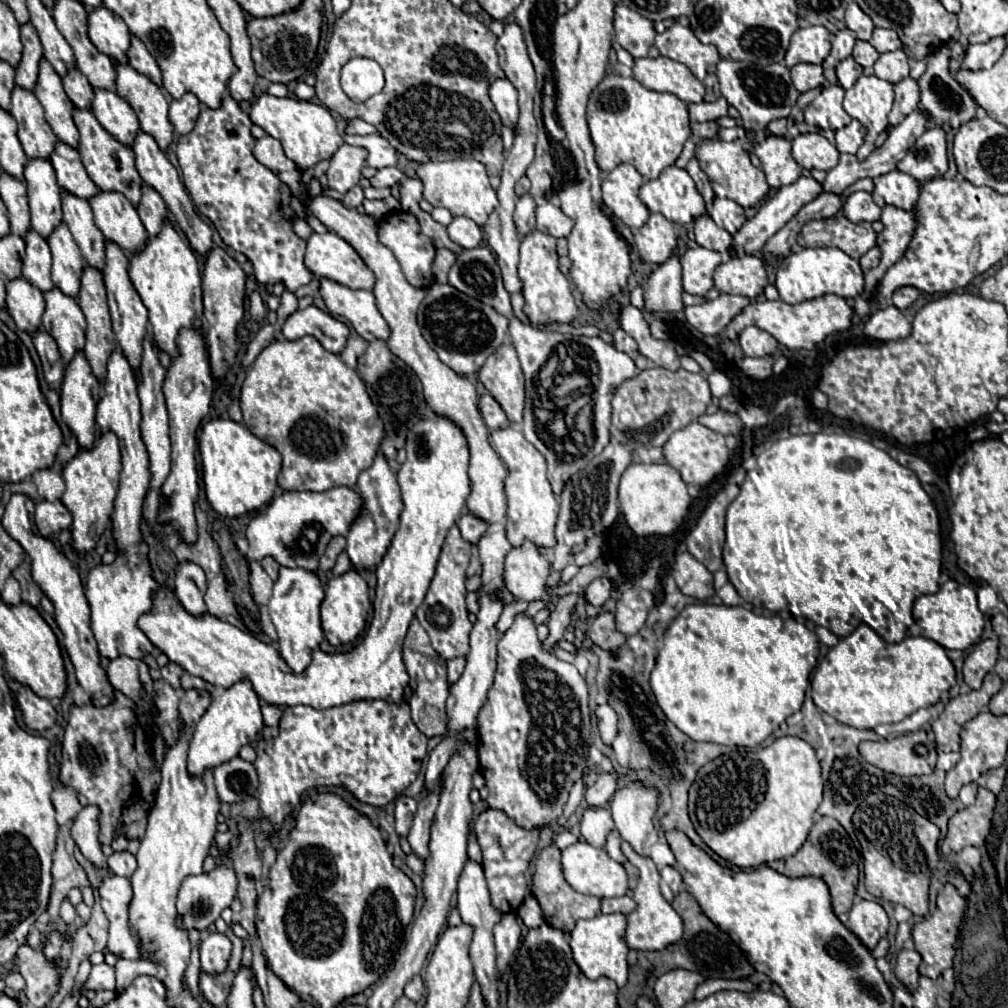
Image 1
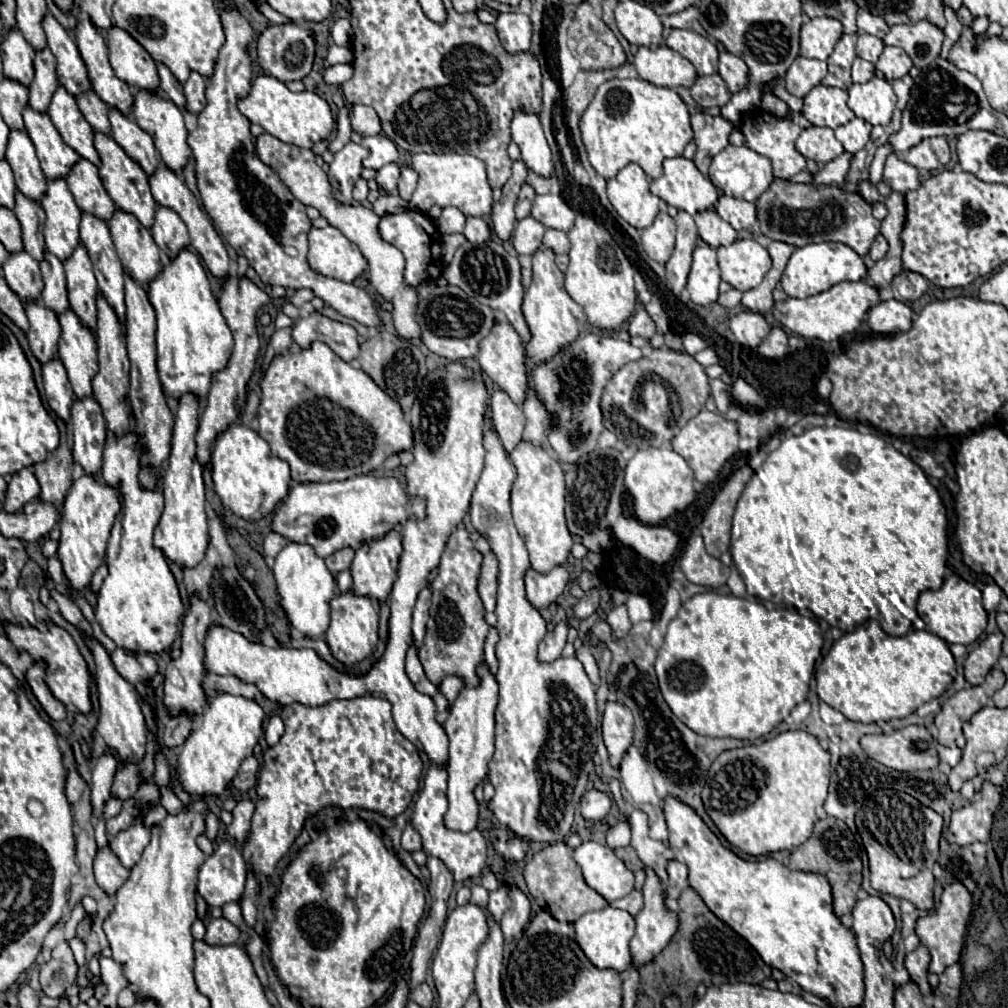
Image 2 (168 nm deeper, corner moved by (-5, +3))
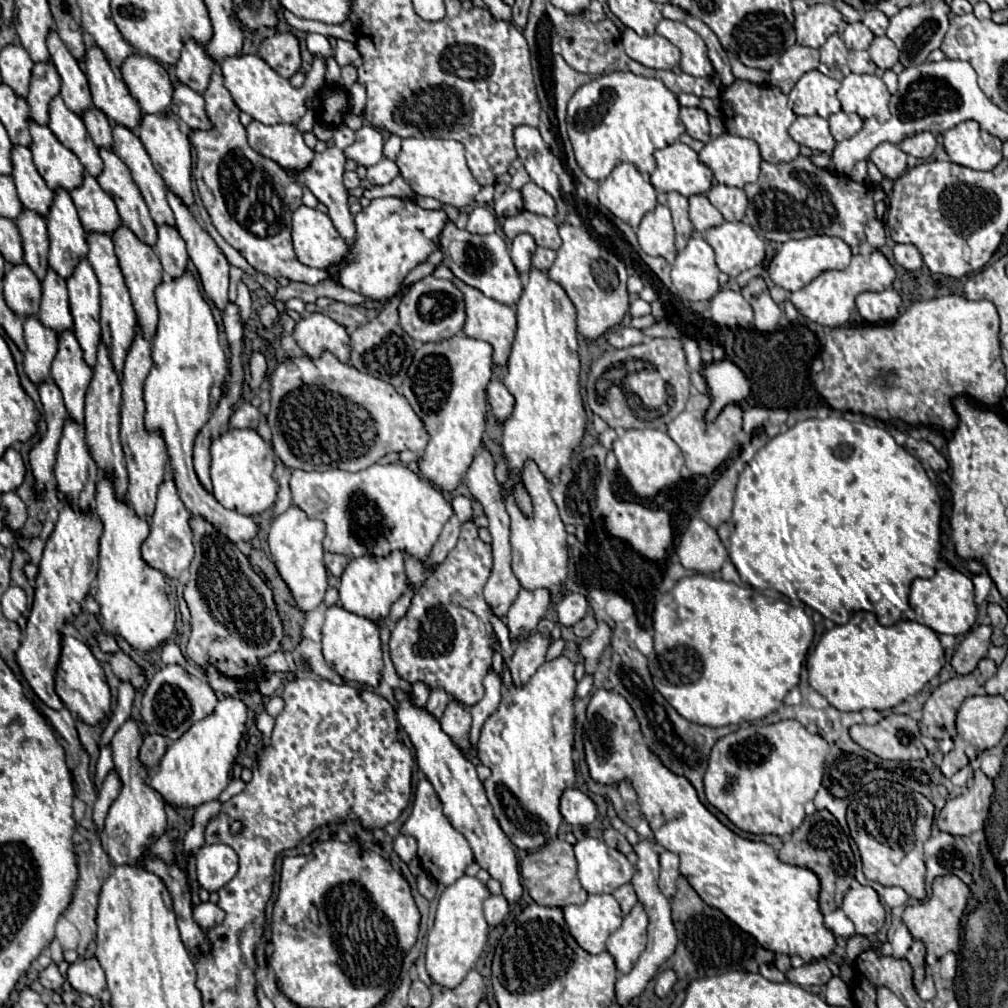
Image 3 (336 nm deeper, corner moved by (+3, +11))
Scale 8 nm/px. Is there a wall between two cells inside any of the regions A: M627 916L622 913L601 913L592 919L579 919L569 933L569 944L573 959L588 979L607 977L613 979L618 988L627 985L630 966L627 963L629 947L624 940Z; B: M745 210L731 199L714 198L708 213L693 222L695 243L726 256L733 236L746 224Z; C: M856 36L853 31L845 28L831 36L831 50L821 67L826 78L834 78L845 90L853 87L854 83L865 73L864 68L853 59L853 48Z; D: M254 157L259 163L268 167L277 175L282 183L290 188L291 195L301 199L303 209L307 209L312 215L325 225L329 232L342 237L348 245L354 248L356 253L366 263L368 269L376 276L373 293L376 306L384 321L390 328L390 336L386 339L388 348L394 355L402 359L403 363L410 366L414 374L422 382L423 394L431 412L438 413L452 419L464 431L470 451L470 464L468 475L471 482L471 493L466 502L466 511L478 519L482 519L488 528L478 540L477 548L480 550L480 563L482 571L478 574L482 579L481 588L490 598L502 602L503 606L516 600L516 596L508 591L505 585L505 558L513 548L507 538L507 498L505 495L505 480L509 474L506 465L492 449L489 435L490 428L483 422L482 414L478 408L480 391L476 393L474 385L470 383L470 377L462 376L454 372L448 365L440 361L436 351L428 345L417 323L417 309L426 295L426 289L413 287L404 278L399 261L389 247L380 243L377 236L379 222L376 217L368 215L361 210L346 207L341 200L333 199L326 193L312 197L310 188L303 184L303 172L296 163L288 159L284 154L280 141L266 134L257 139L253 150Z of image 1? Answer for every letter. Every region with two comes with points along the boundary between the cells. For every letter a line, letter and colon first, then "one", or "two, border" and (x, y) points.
A: one
B: two, border (708, 213), (719, 226), (725, 228), (733, 235)
C: two, border (852, 56), (844, 58), (834, 68), (835, 76)
D: one

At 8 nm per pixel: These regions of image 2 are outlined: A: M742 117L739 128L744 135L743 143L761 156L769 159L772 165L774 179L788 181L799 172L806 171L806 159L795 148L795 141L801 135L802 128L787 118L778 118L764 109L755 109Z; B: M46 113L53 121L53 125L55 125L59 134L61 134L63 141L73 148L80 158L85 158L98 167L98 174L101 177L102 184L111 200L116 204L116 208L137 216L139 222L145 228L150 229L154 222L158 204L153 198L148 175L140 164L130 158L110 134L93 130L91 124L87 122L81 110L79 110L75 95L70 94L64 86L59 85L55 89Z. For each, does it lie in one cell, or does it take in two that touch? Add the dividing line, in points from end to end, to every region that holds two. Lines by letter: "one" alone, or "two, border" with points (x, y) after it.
A: one
B: two, border (94, 131), (93, 144), (99, 158), (98, 167)

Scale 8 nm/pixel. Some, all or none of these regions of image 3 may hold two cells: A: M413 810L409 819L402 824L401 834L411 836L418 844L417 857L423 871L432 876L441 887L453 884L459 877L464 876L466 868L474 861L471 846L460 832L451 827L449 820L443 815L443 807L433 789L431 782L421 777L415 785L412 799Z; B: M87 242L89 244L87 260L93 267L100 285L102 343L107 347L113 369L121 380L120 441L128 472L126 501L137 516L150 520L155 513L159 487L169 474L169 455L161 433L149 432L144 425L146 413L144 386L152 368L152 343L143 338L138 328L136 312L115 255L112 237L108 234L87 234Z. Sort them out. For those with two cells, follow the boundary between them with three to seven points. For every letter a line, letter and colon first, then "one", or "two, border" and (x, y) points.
A: one
B: two, border (137, 326), (134, 338), (124, 359), (121, 377)

